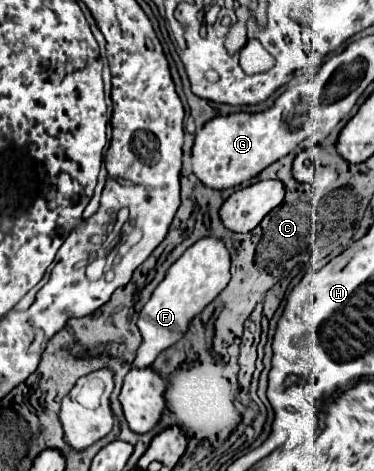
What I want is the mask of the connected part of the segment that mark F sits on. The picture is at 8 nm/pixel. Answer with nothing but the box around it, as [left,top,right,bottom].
[131,237,229,369]

